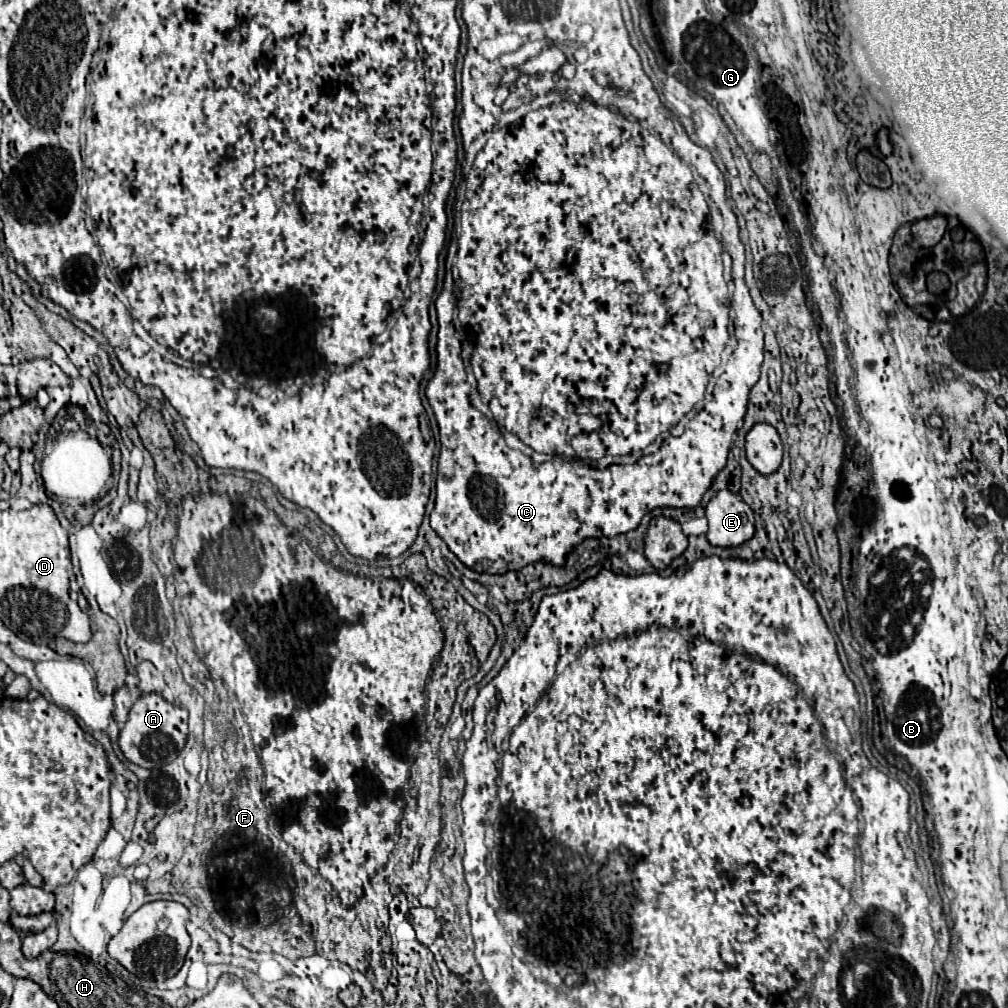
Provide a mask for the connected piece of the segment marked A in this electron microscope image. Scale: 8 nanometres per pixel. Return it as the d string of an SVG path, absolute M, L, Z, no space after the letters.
M142 693L140 699L130 709L130 717L124 723L118 745L124 757L144 769L156 769L172 763L186 745L188 735L188 711L168 703L158 693Z

